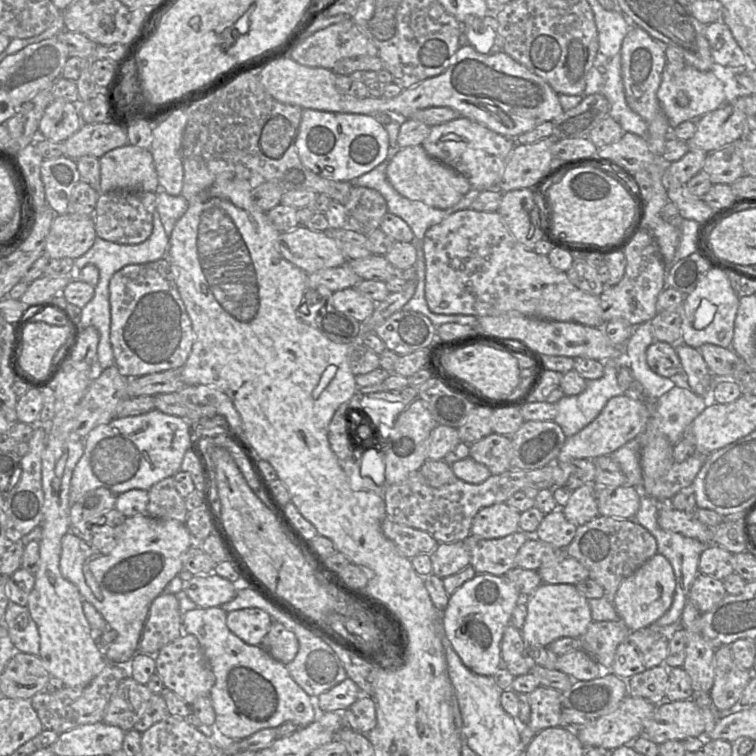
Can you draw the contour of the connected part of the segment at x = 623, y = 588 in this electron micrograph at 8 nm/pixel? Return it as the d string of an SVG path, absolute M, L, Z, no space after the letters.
M657 553L621 582L613 605L619 619L631 631L637 631L649 627L667 612L673 601L675 587L676 579L670 562Z

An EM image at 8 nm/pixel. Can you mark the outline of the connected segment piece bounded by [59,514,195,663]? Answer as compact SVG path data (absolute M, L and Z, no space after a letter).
M139 514L127 517L121 525L121 535L104 547L90 547L82 539L67 532L61 540L60 572L79 590L83 600L90 602L117 632L114 642L104 651L107 663L129 663L139 652L139 641L150 606L163 593L166 585L183 570L183 555L195 543L185 523Z

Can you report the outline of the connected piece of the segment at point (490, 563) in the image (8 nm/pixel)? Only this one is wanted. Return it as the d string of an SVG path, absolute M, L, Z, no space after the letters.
M518 530L497 539L483 539L471 534L463 542L471 556L470 565L477 574L502 576L516 567L518 550L530 538L530 534Z

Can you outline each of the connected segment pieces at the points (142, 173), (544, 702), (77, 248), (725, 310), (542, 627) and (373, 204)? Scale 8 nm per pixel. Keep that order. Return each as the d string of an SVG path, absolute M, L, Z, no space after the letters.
M126 144L108 151L99 161L101 192L160 190L150 149Z
M539 686L529 694L530 719L526 725L521 726L521 742L526 747L531 740L542 730L553 727L564 726L562 721L562 692L544 686Z
M57 215L50 226L43 254L50 259L76 259L92 247L96 238L93 215Z
M710 268L683 301L682 342L693 348L707 343L729 348L733 340L739 301L740 298L731 287L728 273Z
M542 583L531 595L523 597L527 616L520 631L527 645L548 647L562 637L578 638L593 622L588 599L573 584Z
M353 186L345 204L345 212L345 229L369 235L380 227L388 209L385 198L378 191Z

